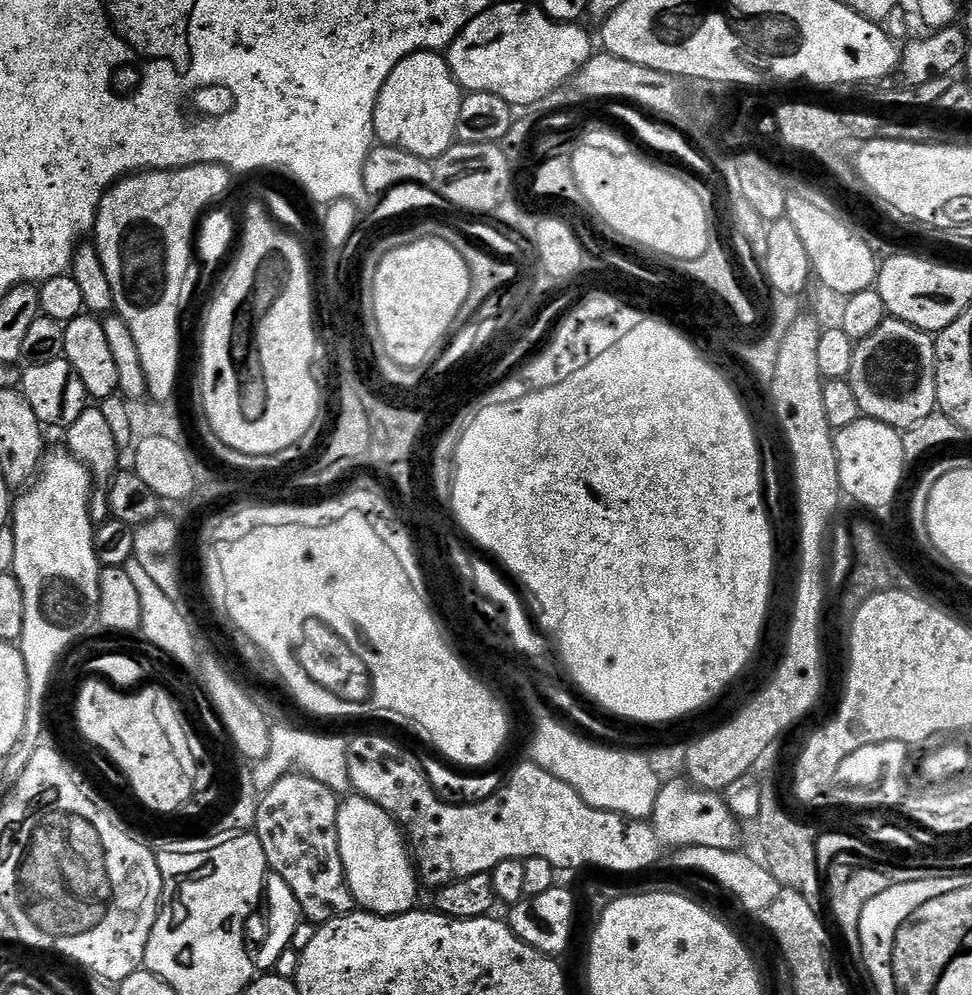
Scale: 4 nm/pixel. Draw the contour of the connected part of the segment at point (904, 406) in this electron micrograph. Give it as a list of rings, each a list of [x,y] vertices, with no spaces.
[[[886,319],[870,338],[857,343],[848,381],[867,419],[906,430],[937,411],[936,341],[929,333],[906,322]]]

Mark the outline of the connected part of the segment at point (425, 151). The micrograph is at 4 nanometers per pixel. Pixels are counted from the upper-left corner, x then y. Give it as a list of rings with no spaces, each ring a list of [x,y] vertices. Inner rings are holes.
[[[436,50],[412,52],[386,78],[376,99],[372,119],[375,139],[382,144],[418,154],[429,162],[435,161],[452,147],[458,130],[458,110],[462,99],[460,83],[454,78],[447,59]]]

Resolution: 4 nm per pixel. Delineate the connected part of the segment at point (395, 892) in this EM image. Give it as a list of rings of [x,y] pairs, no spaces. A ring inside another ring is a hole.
[[[349,795],[338,814],[338,846],[352,899],[363,911],[376,916],[401,916],[416,904],[418,873],[399,824],[365,796]]]

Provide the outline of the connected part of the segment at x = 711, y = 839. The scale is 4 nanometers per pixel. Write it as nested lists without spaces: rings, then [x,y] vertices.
[[[672,780],[669,784],[667,781],[661,787],[650,817],[652,829],[660,832],[664,840],[672,840],[672,844],[679,844],[681,848],[714,846],[714,850],[735,849],[741,825],[726,806],[723,795],[720,792],[710,792],[706,788],[689,786],[681,780]]]

